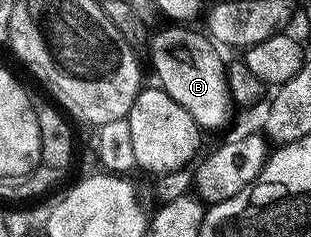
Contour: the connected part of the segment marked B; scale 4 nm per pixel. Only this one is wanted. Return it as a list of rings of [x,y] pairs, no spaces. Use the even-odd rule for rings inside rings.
[[[168,24],[166,28],[155,32],[149,39],[150,42],[150,58],[152,66],[156,70],[159,85],[164,92],[170,94],[173,98],[196,122],[203,131],[216,130],[224,127],[232,118],[233,110],[236,105],[232,101],[229,93],[229,84],[227,76],[227,63],[223,60],[218,52],[219,47],[205,34],[198,33],[194,29],[182,24]]]

